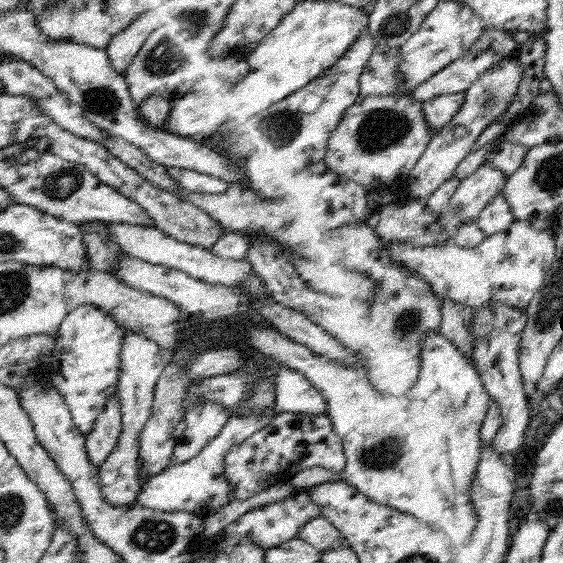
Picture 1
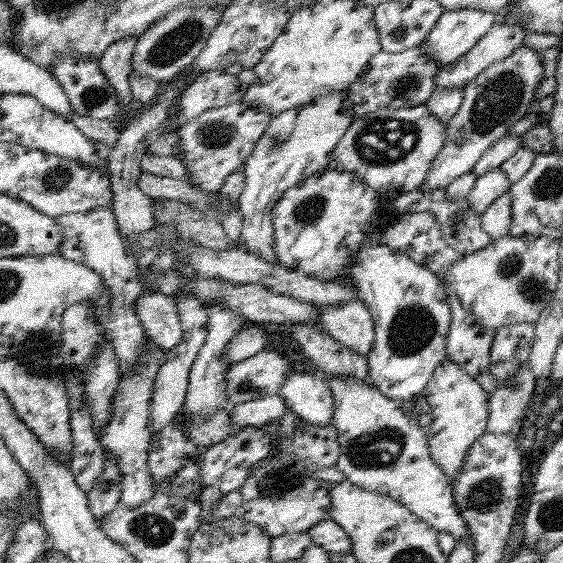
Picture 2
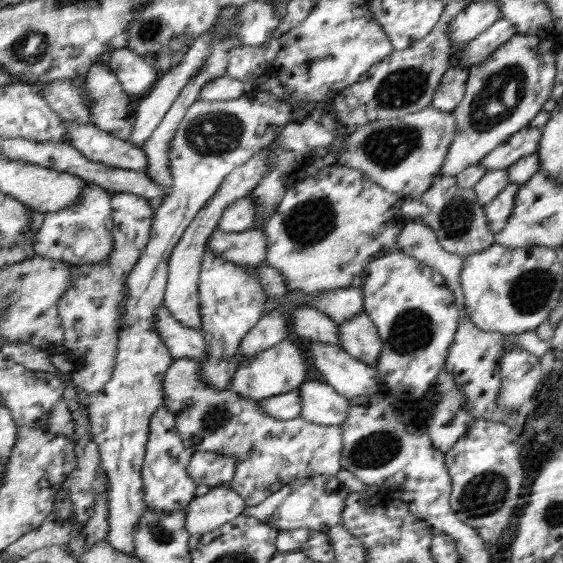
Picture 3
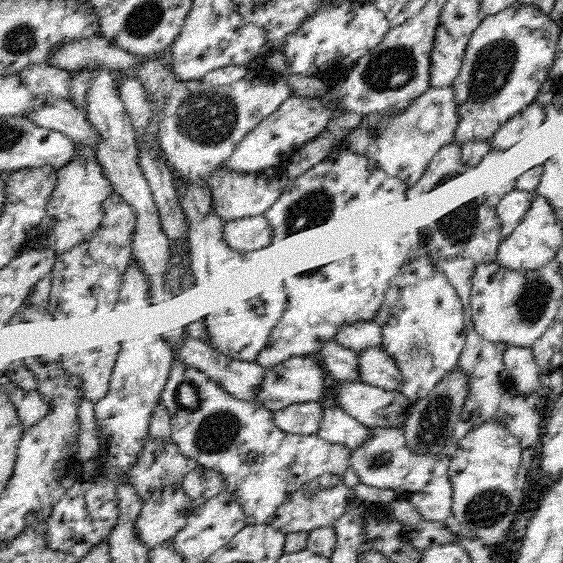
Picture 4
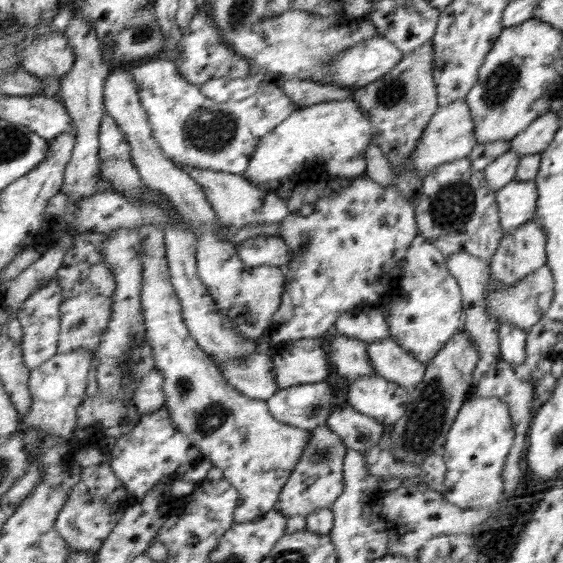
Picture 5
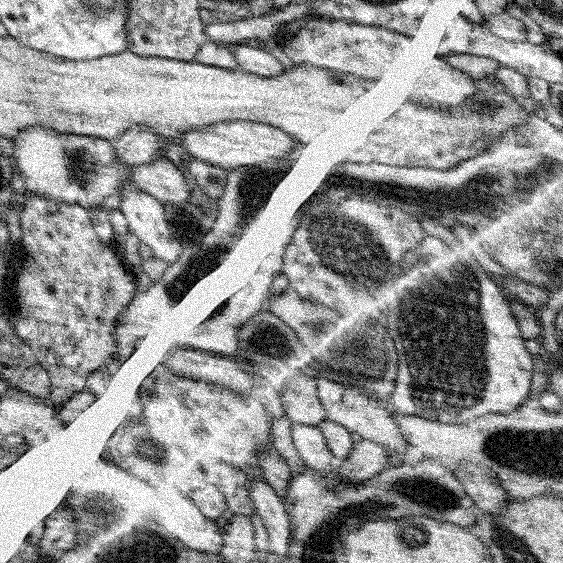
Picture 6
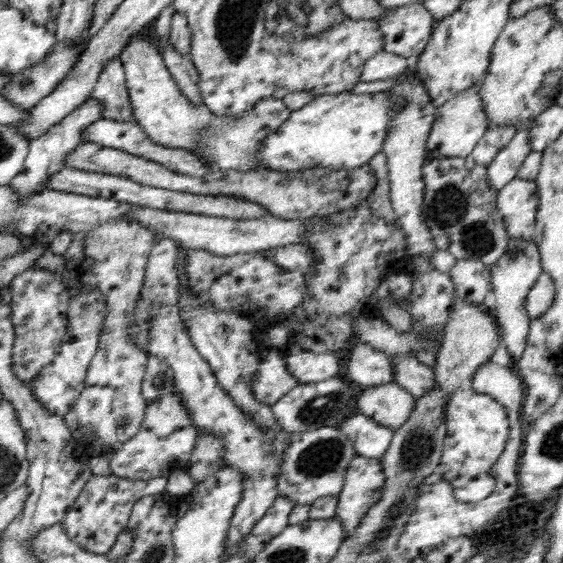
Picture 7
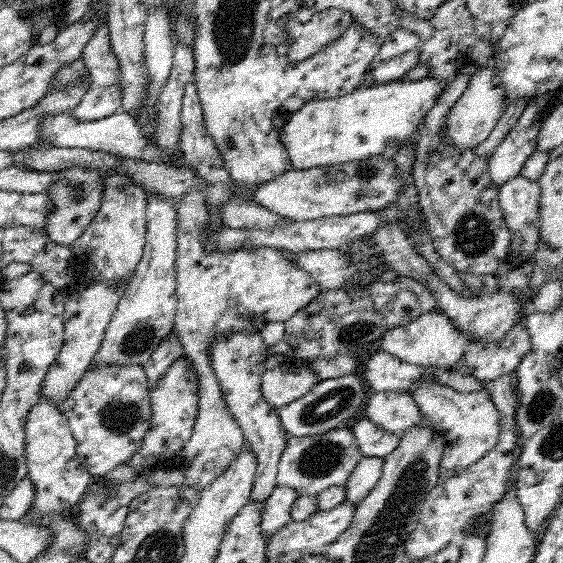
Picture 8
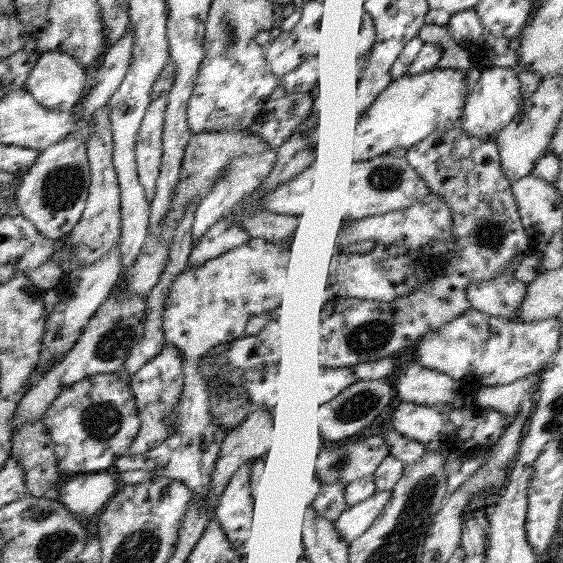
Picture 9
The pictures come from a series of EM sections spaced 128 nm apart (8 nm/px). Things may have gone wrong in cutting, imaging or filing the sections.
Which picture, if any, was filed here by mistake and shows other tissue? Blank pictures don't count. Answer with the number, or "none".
6

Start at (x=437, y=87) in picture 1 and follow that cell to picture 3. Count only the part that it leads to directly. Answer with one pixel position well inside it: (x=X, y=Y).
(x=494, y=37)

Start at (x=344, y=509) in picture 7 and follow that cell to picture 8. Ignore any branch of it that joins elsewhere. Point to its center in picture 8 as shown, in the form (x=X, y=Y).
(x=368, y=473)

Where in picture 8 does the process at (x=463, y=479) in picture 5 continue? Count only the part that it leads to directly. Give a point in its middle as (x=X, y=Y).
(x=470, y=423)

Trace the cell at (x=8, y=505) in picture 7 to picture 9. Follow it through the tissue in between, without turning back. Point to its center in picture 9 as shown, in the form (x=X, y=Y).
(x=13, y=485)

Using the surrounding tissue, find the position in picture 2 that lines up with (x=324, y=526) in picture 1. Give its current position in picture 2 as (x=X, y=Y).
(x=320, y=520)

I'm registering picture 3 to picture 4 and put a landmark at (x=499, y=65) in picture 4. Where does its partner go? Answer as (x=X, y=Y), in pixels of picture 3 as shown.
(x=506, y=87)

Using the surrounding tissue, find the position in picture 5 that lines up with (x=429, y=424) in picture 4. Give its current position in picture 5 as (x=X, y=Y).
(x=424, y=411)

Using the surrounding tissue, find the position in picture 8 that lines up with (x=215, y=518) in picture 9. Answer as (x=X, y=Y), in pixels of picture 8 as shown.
(x=234, y=520)

